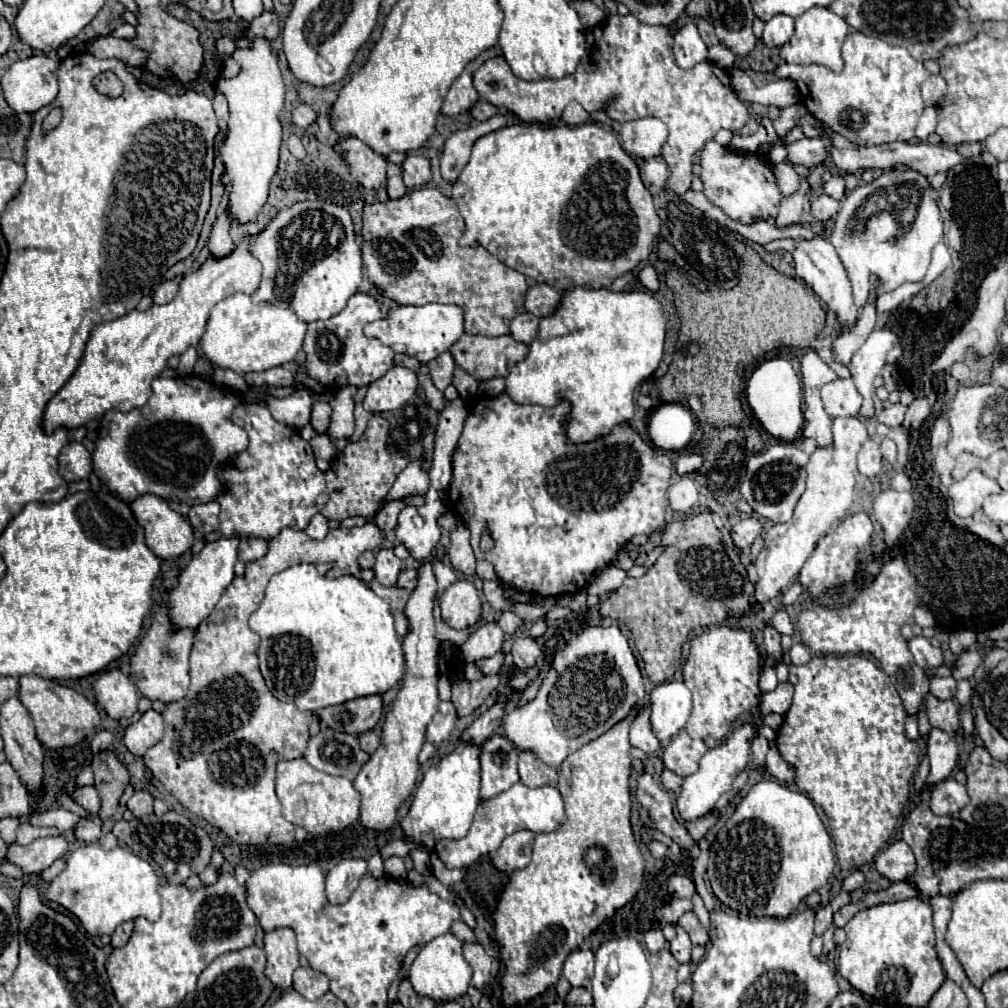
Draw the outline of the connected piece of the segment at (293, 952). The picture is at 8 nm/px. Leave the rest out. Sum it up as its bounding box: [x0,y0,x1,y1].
[264,927,300,991]

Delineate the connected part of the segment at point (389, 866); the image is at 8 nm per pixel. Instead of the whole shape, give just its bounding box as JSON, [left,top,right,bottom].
[384,857,406,881]

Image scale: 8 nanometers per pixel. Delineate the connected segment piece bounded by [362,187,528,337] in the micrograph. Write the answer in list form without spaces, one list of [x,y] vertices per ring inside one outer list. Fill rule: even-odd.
[[[414,189],[410,195],[404,195],[402,199],[398,201],[386,201],[386,203],[374,203],[374,205],[366,205],[364,207],[364,225],[362,225],[362,239],[364,239],[364,247],[362,247],[362,259],[364,259],[364,265],[368,269],[368,277],[370,277],[370,283],[378,285],[386,297],[394,299],[396,303],[400,305],[426,305],[426,303],[454,303],[454,305],[460,305],[464,311],[466,311],[466,321],[464,321],[464,327],[466,327],[466,333],[470,335],[486,335],[486,337],[498,337],[498,335],[506,335],[508,333],[508,327],[510,327],[510,321],[516,317],[516,309],[518,305],[524,303],[524,293],[528,289],[528,283],[526,283],[526,277],[510,267],[506,267],[504,263],[500,263],[494,255],[490,255],[484,247],[460,247],[460,237],[464,235],[464,219],[456,207],[456,203],[450,199],[450,197],[444,197],[438,189]]]

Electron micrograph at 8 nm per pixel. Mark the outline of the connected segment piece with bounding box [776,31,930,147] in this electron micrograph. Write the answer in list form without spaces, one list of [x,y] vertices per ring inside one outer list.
[[[852,31],[842,45],[844,69],[840,73],[822,65],[780,63],[776,75],[792,79],[808,111],[838,135],[858,145],[884,145],[910,141],[916,123],[924,111],[920,85],[928,79],[926,67],[916,61],[904,47],[890,45],[878,37]]]

